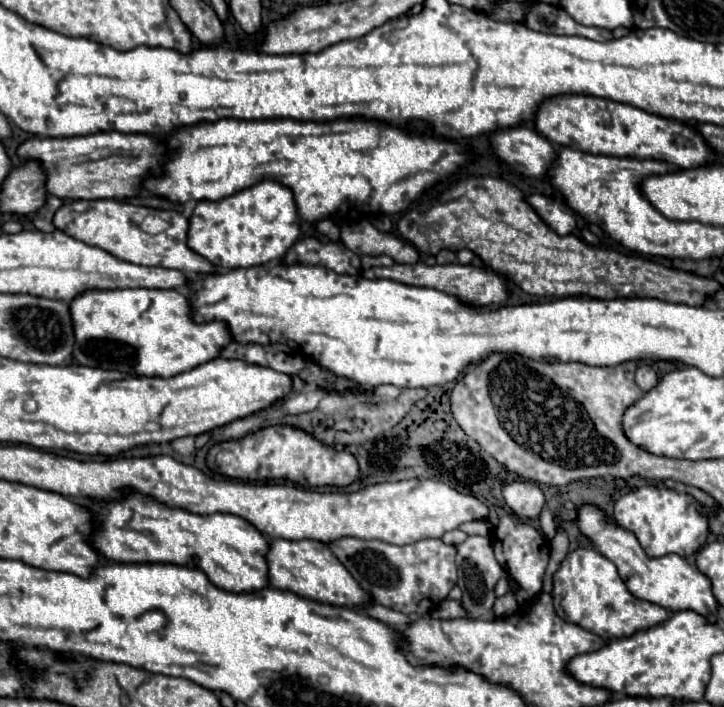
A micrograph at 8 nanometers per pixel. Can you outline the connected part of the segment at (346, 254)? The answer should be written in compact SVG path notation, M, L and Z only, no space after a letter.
M303 238L299 240L285 256L287 264L315 264L335 270L337 274L359 276L361 274L361 258L351 252L345 244L335 242L321 242L317 238Z

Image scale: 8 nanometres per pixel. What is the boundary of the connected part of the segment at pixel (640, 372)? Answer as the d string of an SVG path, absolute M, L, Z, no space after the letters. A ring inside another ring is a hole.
M641 364L639 368L637 368L637 372L635 372L635 384L643 390L643 392L647 392L647 390L651 390L655 384L657 384L657 374L655 374L655 370L651 368L651 366L647 366L647 364Z

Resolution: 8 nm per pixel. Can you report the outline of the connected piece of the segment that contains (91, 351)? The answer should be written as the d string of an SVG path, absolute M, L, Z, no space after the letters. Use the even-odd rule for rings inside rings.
M123 288L123 290L85 290L69 304L71 324L75 334L73 362L103 370L119 370L137 376L169 378L187 372L219 356L221 348L231 342L231 334L223 322L195 324L189 316L189 300L177 290L149 290L149 288Z

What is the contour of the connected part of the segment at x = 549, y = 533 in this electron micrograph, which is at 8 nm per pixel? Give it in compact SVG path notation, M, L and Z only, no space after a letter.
M547 506L541 510L539 524L541 524L541 532L551 540L555 536L555 522L553 522L553 514L551 514L551 510Z

